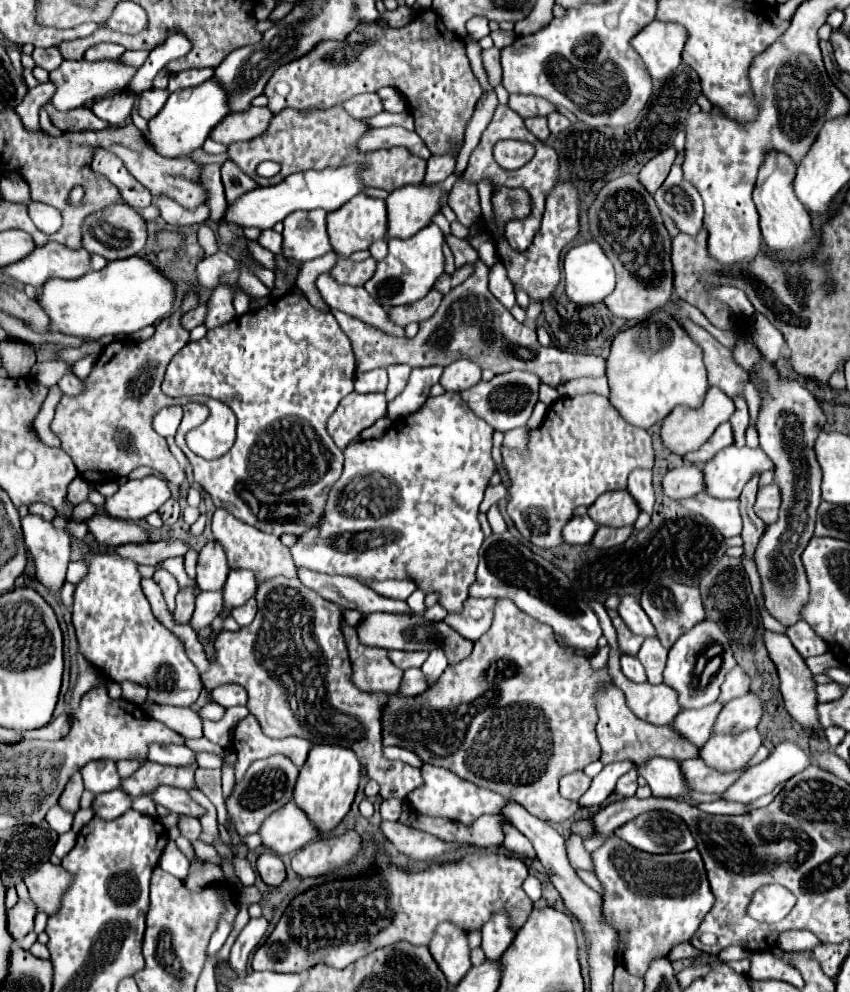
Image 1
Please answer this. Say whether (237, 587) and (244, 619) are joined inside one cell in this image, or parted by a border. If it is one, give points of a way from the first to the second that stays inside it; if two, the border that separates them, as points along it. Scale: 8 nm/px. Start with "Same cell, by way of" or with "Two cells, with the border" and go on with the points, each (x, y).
Two cells, with the border (227, 612), (230, 609), (239, 607), (240, 605), (244, 605), (244, 603), (247, 603), (253, 596), (255, 596)

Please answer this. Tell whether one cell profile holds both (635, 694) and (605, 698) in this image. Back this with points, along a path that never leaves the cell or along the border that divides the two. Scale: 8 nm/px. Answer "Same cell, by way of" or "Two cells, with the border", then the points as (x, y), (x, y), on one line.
Two cells, with the border (611, 682), (616, 687), (622, 689), (626, 696), (628, 707), (638, 717), (641, 717), (644, 721), (652, 722), (654, 725), (672, 724)

